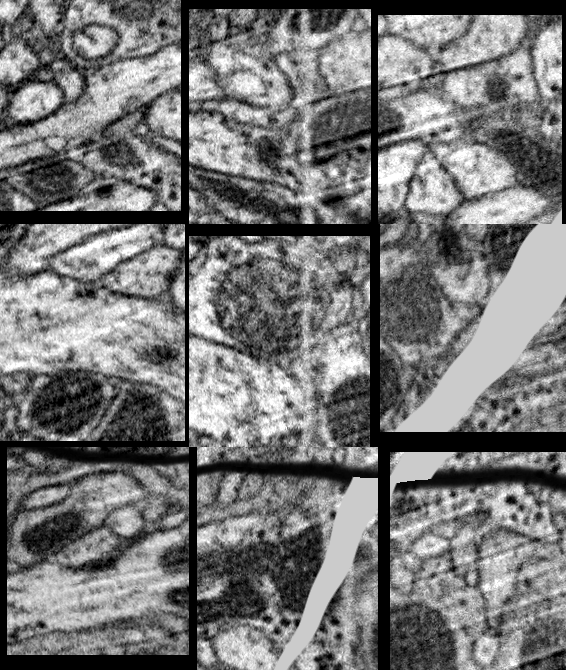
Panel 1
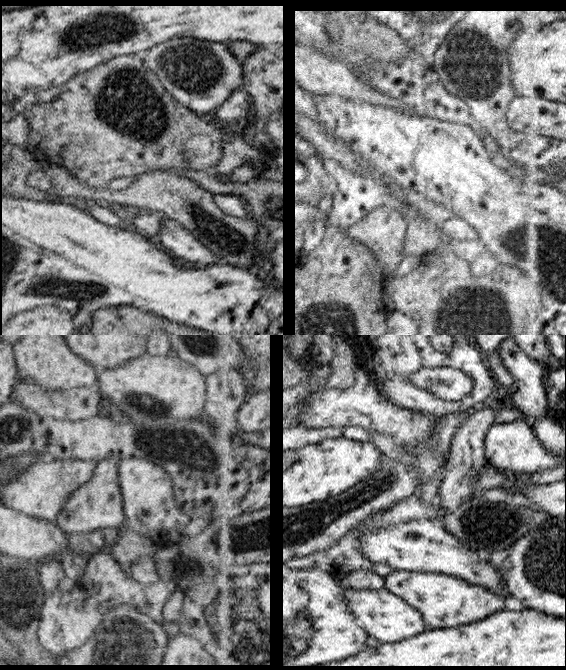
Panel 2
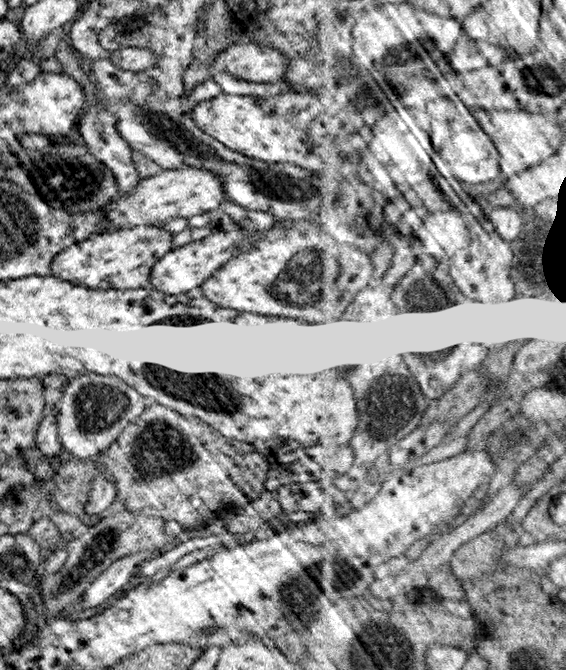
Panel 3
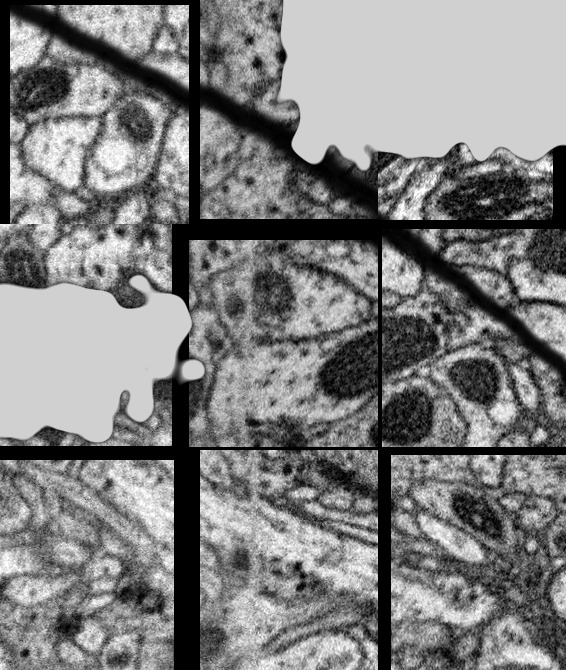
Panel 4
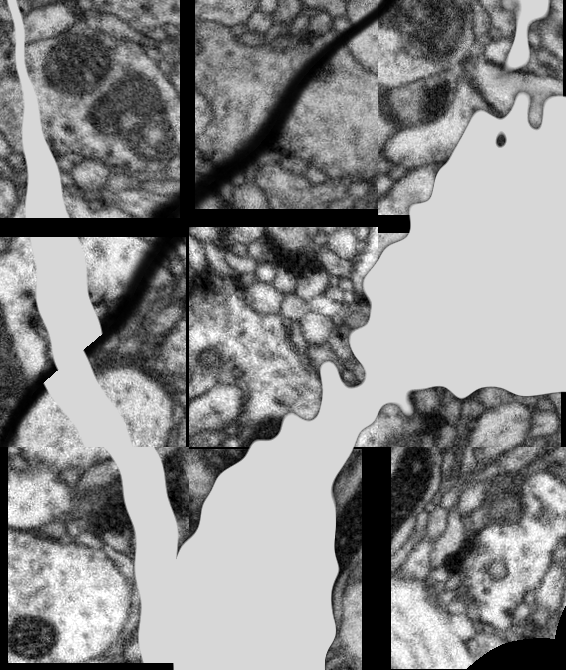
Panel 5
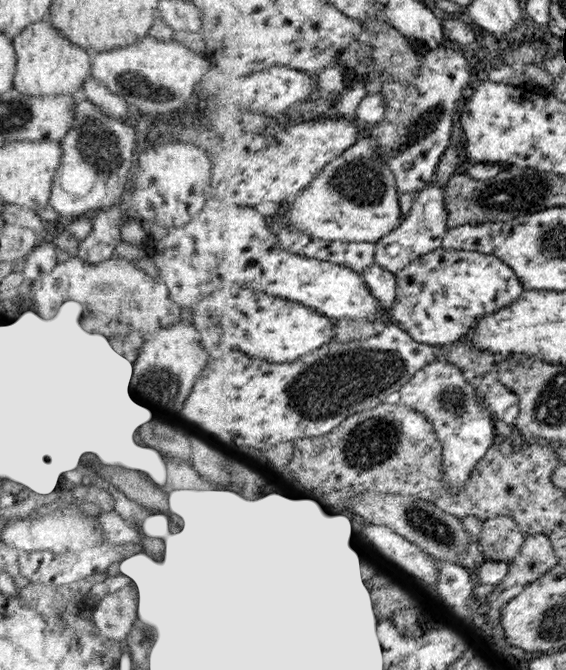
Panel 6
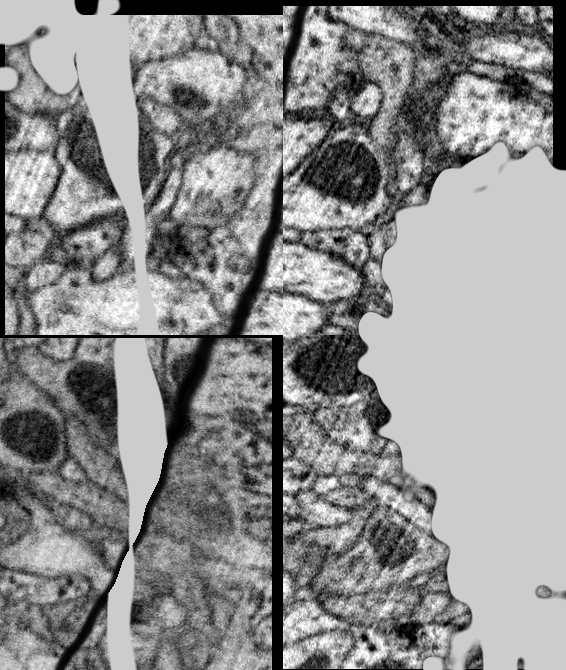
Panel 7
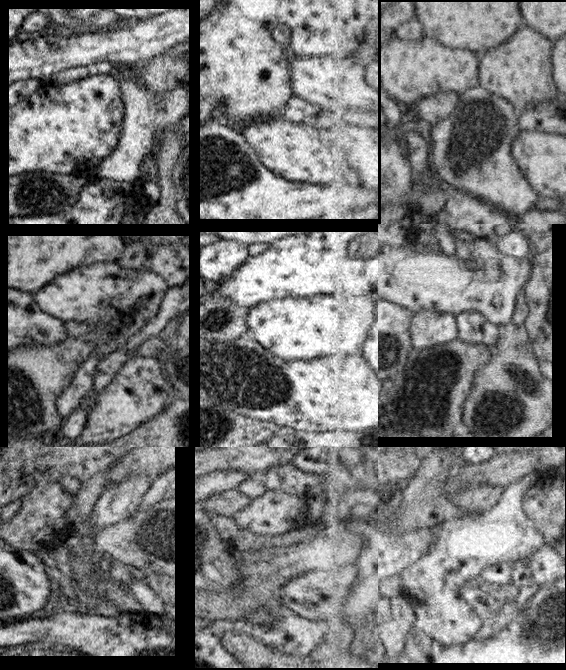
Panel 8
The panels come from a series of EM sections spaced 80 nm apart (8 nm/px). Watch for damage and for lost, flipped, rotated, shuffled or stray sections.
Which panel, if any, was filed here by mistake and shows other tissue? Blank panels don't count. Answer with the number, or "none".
5

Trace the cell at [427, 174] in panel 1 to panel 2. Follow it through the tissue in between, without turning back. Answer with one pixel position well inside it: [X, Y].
[96, 505]

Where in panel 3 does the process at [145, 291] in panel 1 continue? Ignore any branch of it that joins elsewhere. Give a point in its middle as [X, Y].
[185, 268]

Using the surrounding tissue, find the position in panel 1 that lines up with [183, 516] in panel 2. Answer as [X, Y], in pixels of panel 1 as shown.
[349, 196]

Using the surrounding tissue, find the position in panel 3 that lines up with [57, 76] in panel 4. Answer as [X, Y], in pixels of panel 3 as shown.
[533, 72]

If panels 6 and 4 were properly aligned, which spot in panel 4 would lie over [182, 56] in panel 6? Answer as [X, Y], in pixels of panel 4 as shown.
[184, 73]

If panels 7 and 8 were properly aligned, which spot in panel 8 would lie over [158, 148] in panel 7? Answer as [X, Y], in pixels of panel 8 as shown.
[442, 132]

